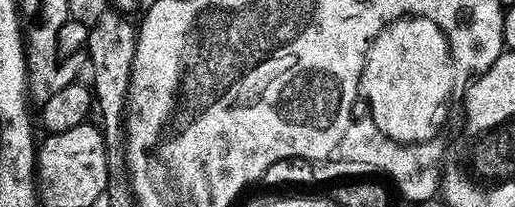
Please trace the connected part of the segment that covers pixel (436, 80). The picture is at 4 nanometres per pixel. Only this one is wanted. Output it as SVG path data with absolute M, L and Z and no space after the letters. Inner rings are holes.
M403 23L391 29L375 47L367 75L365 75L365 104L373 123L376 124L386 137L391 137L395 142L415 143L422 133L427 133L431 125L435 125L447 109L443 104L455 97L457 90L453 88L451 79L451 35L445 29L435 29L429 23Z

